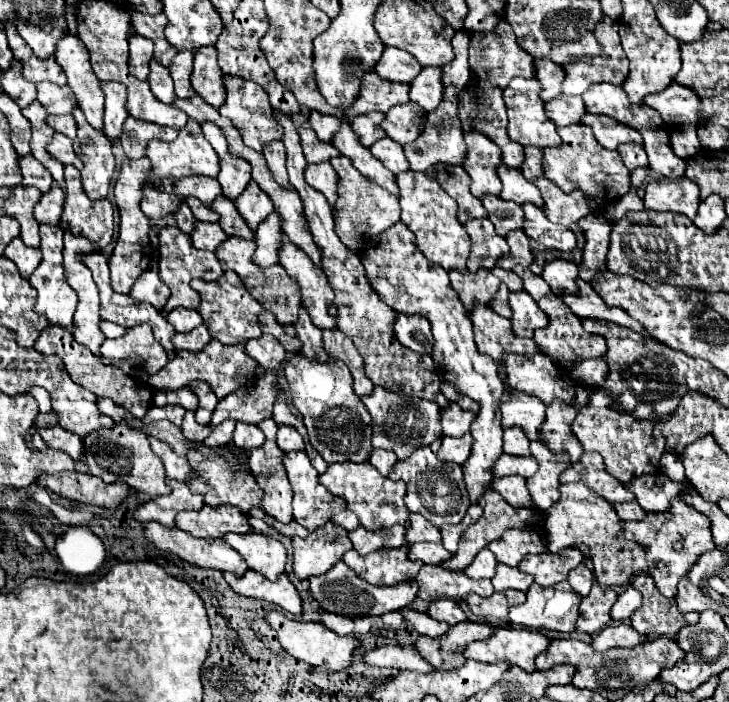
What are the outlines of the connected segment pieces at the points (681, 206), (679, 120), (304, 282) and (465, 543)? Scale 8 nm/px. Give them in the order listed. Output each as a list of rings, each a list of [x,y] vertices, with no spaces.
[[[687,177],[651,179],[645,187],[643,203],[645,209],[683,213],[693,219],[699,207],[699,187]]]
[[[675,81],[671,83],[671,87],[655,93],[655,95],[647,95],[645,103],[651,109],[659,111],[659,115],[663,117],[663,121],[667,125],[687,125],[687,123],[699,125],[699,121],[701,121],[699,95],[691,87],[679,85]]]
[[[289,239],[283,243],[283,251],[279,257],[279,263],[285,267],[285,271],[299,281],[301,293],[303,293],[303,307],[311,315],[313,323],[319,329],[337,329],[337,315],[331,315],[329,305],[333,301],[331,285],[327,283],[327,277],[321,269],[317,269],[311,259],[299,247],[289,243]]]
[[[487,491],[487,493],[481,497],[481,505],[483,505],[483,517],[481,517],[477,523],[473,523],[473,525],[463,533],[463,539],[461,539],[461,543],[459,543],[459,551],[453,555],[451,561],[443,563],[447,569],[461,571],[463,567],[467,567],[467,565],[475,559],[475,555],[477,555],[483,547],[487,547],[491,541],[499,539],[507,529],[535,531],[535,533],[539,533],[541,537],[545,535],[545,517],[547,517],[547,515],[545,515],[541,509],[537,509],[537,507],[521,507],[521,509],[515,509],[515,507],[511,507],[497,491]]]

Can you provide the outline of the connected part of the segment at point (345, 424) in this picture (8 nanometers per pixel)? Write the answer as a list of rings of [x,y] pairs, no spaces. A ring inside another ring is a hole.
[[[291,355],[285,365],[285,377],[289,383],[289,393],[293,405],[303,415],[303,423],[309,433],[309,443],[321,453],[327,463],[343,463],[343,461],[369,461],[371,457],[371,415],[361,403],[361,399],[353,393],[351,373],[343,361],[329,359],[327,363],[319,363],[317,359],[303,359],[303,355]]]

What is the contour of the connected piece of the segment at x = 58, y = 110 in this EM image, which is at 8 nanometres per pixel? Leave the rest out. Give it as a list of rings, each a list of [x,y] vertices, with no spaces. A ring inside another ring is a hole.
[[[47,81],[37,83],[37,101],[51,115],[71,115],[79,107],[75,93],[69,87],[59,87]]]

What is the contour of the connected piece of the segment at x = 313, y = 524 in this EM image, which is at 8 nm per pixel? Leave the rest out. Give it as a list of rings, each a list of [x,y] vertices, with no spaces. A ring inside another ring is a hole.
[[[293,451],[287,453],[283,459],[287,477],[291,481],[293,487],[293,517],[299,525],[303,525],[307,531],[315,531],[317,527],[323,527],[335,513],[341,513],[345,509],[343,499],[335,497],[333,493],[329,493],[321,483],[319,483],[319,473],[315,471],[315,467],[311,465],[309,457],[305,451]]]

